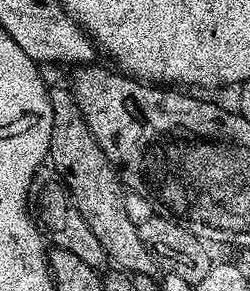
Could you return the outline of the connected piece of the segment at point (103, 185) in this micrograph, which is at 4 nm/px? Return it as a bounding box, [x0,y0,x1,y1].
[48,86,159,275]

